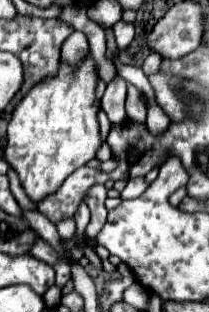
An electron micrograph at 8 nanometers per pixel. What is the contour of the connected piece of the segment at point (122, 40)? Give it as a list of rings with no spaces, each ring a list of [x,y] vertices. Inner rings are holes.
[[[119,21],[115,23],[115,39],[117,39],[117,47],[119,49],[125,49],[135,37],[135,26],[133,23],[127,23],[127,21]]]

